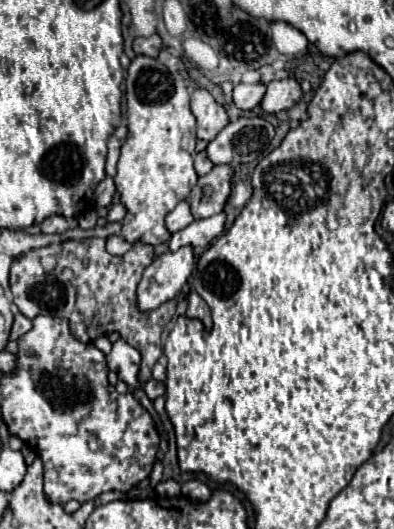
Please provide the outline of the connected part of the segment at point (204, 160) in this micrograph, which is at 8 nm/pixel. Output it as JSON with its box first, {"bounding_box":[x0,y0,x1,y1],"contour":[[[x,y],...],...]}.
{"bounding_box":[194,152,214,176],"contour":[[[198,152],[196,158],[194,158],[194,170],[198,176],[204,176],[206,172],[210,172],[214,168],[212,160],[206,156],[206,152]]]}

